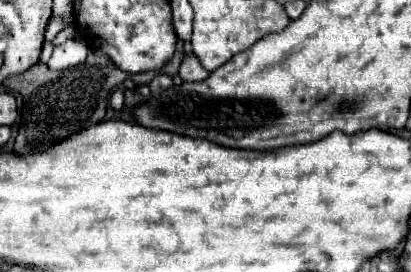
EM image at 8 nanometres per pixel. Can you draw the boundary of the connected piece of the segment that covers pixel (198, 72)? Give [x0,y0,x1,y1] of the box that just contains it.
[180,55,210,83]

